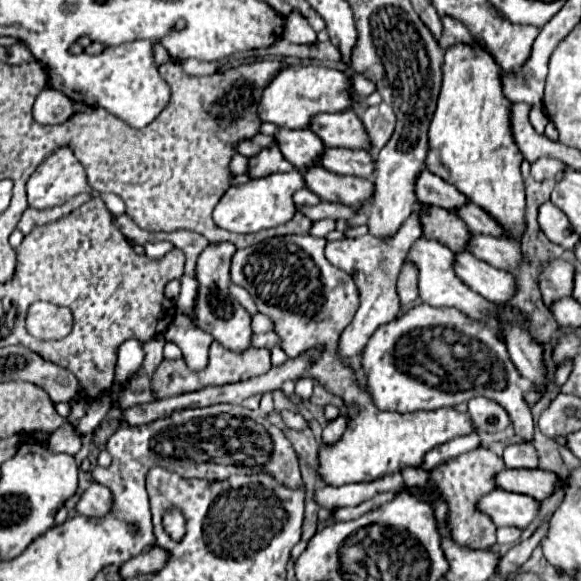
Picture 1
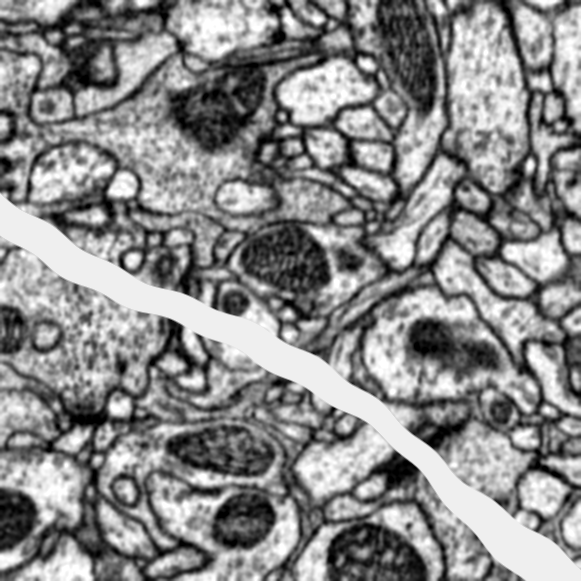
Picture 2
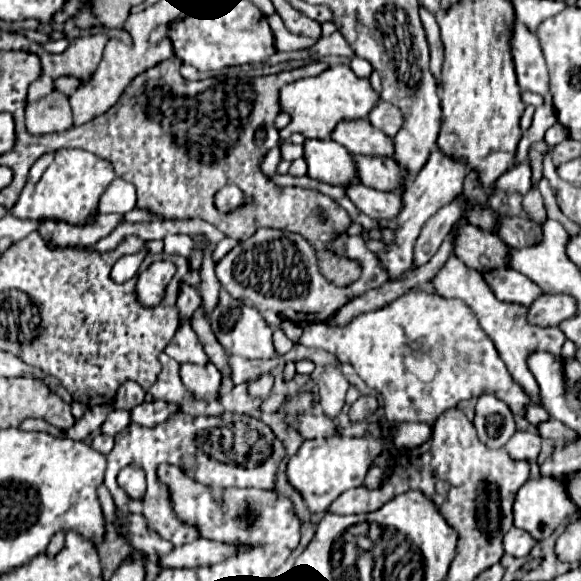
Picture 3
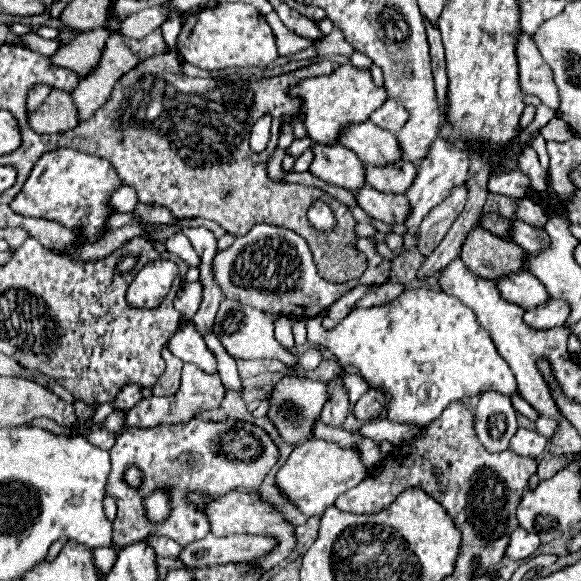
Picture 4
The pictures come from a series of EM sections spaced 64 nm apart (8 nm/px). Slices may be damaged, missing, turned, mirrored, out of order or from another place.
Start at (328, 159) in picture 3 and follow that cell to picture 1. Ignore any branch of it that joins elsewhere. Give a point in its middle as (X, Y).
(303, 148)

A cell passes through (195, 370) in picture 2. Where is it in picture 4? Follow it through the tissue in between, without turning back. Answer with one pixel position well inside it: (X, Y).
(198, 392)

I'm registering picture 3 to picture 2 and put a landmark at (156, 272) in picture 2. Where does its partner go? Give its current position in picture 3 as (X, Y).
(149, 283)

